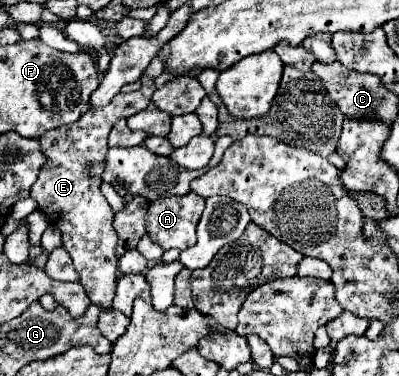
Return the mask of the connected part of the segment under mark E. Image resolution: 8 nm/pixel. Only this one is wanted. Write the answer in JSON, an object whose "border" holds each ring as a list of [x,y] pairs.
{"border":[[[141,76],[141,88],[135,92],[118,93],[107,106],[89,108],[77,122],[61,128],[53,128],[39,138],[45,164],[31,188],[31,198],[37,200],[39,210],[47,216],[49,224],[61,232],[63,246],[71,254],[79,282],[93,304],[111,308],[117,284],[117,232],[113,228],[113,210],[101,194],[101,176],[105,170],[107,136],[119,118],[133,116],[151,104],[155,90],[153,78]]]}

